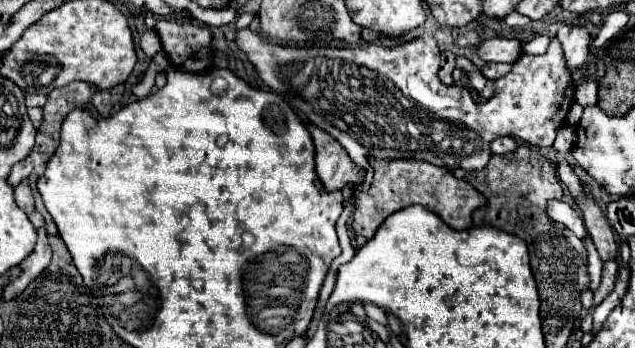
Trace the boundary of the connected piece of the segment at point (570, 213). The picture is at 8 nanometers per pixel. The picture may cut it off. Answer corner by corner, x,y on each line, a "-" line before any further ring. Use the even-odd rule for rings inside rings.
549,201
549,205
547,205
547,215
549,215
553,221
557,221
557,223
569,227
579,239
585,239
585,237
589,235
587,229
585,229
585,223
583,223
583,219
577,215
577,211
575,211
571,205
563,203
563,201

